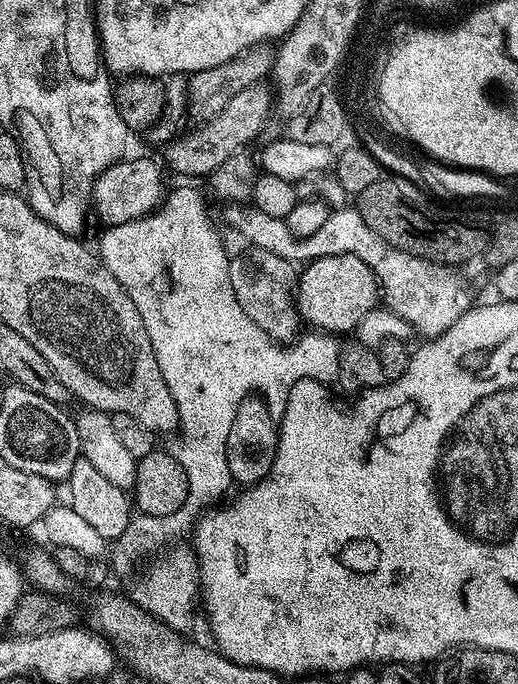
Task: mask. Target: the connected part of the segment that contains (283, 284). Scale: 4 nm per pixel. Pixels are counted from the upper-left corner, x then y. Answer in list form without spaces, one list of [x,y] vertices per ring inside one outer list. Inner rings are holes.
[[[249,247],[249,252],[240,252],[231,257],[228,269],[230,282],[236,291],[242,310],[262,331],[274,341],[292,342],[301,331],[302,317],[297,307],[295,291],[298,283],[298,272],[293,261],[278,258],[278,254],[270,254],[270,250]]]

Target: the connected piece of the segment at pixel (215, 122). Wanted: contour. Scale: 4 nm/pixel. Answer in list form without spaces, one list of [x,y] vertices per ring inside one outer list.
[[[263,83],[250,86],[246,90],[242,90],[242,94],[234,94],[234,98],[230,98],[230,102],[226,102],[226,106],[221,110],[217,116],[212,117],[211,120],[201,123],[196,126],[193,132],[188,132],[185,136],[180,136],[177,140],[172,140],[168,144],[168,149],[164,152],[163,163],[173,168],[178,175],[184,176],[180,178],[192,178],[188,176],[204,176],[204,178],[211,177],[214,170],[218,170],[218,166],[222,166],[222,162],[226,162],[226,158],[236,155],[237,152],[247,149],[248,143],[259,134],[264,126],[264,122],[268,118],[268,106],[271,107],[272,100],[270,92],[264,89]]]

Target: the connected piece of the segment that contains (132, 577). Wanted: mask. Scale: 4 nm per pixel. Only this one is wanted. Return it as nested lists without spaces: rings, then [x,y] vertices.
[[[182,507],[168,515],[141,512],[133,515],[125,533],[113,543],[112,568],[122,584],[120,586],[149,613],[201,648],[215,651],[213,631],[204,614],[197,610],[198,600],[195,600],[200,594],[200,571],[189,540],[199,517],[195,512],[184,512]]]

